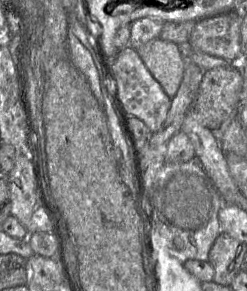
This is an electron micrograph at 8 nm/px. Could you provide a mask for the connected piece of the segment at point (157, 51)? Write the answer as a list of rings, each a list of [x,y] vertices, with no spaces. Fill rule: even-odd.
[[[157,38],[141,46],[136,52],[172,99],[179,90],[185,69],[178,44]]]

